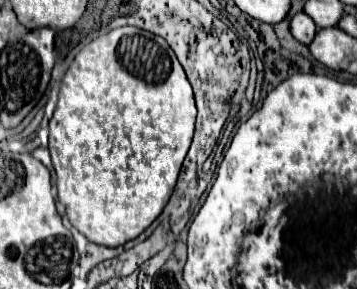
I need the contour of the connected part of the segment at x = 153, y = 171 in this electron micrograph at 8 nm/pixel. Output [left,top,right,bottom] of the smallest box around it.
[49,27,195,247]

